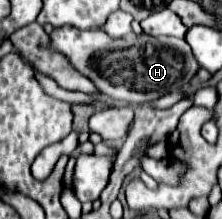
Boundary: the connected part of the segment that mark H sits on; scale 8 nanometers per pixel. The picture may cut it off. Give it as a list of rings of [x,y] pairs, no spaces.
[[[60,26],[50,34],[48,48],[64,54],[80,74],[90,78],[98,90],[102,90],[102,94],[128,104],[146,104],[170,94],[190,82],[198,70],[198,62],[194,62],[190,46],[180,38],[154,38],[132,32],[126,38],[114,40],[104,30]]]

